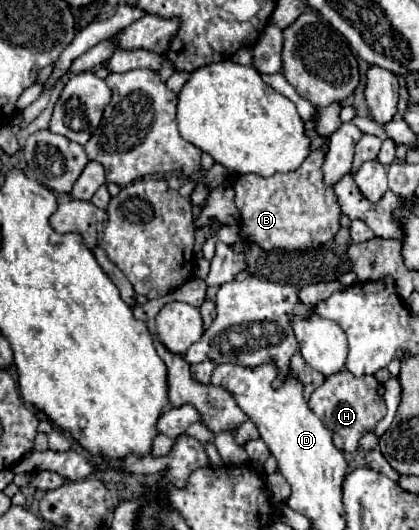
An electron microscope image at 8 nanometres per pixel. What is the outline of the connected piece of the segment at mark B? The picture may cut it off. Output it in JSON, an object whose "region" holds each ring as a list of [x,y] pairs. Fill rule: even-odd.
{"region":[[[326,148],[314,150],[304,164],[290,174],[274,174],[270,178],[244,174],[234,180],[236,206],[242,212],[242,226],[248,242],[256,242],[264,250],[306,250],[334,238],[340,228],[340,206],[330,186],[322,182],[322,160]]]}

